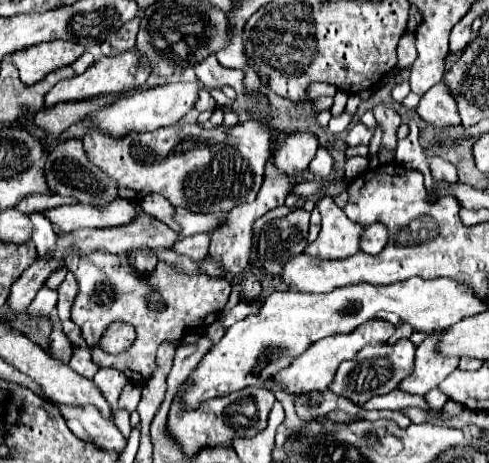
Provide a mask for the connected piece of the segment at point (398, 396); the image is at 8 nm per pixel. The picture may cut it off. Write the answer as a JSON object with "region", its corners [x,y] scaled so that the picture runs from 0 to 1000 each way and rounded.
{"region":[[[814,840],[789,849],[785,857],[765,857],[753,870],[744,870],[740,879],[744,883],[826,883],[826,879],[859,879],[867,888],[892,888],[892,883],[879,883],[875,879],[875,870],[871,870],[867,857],[830,853],[830,849],[818,849]]]}

